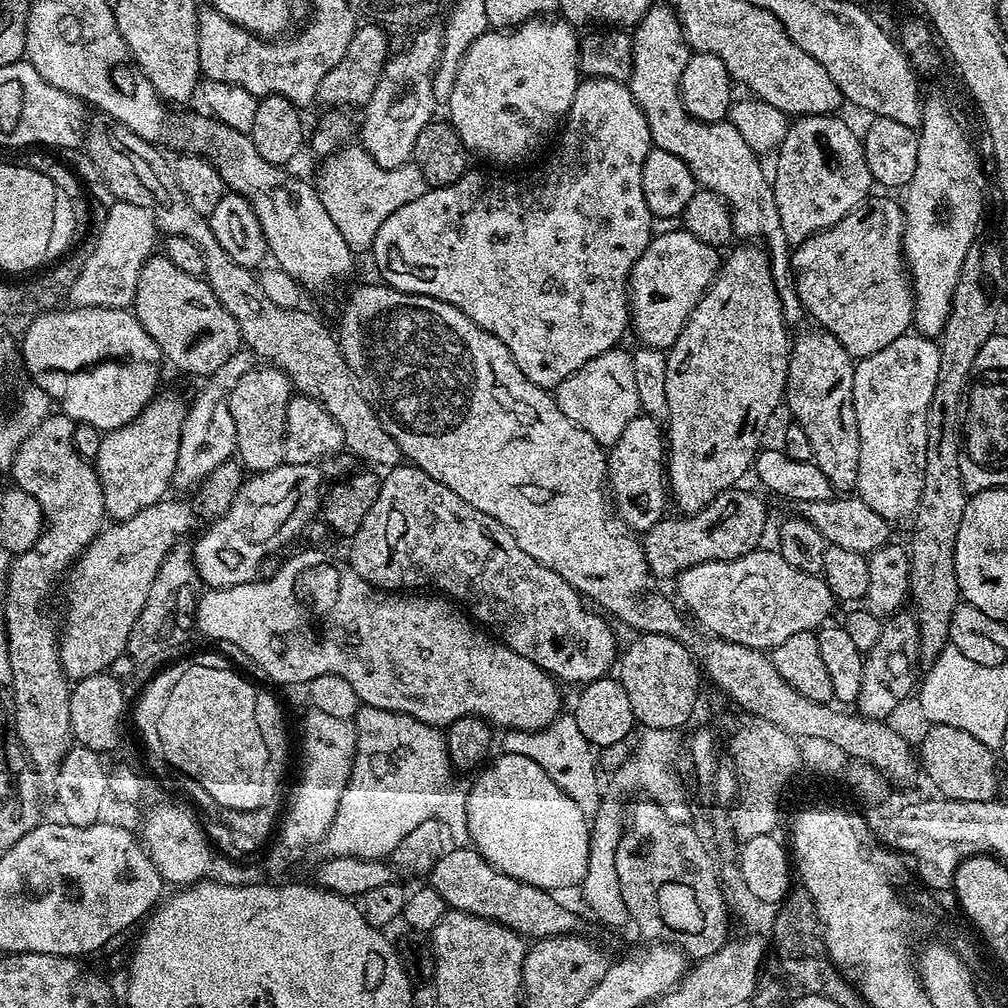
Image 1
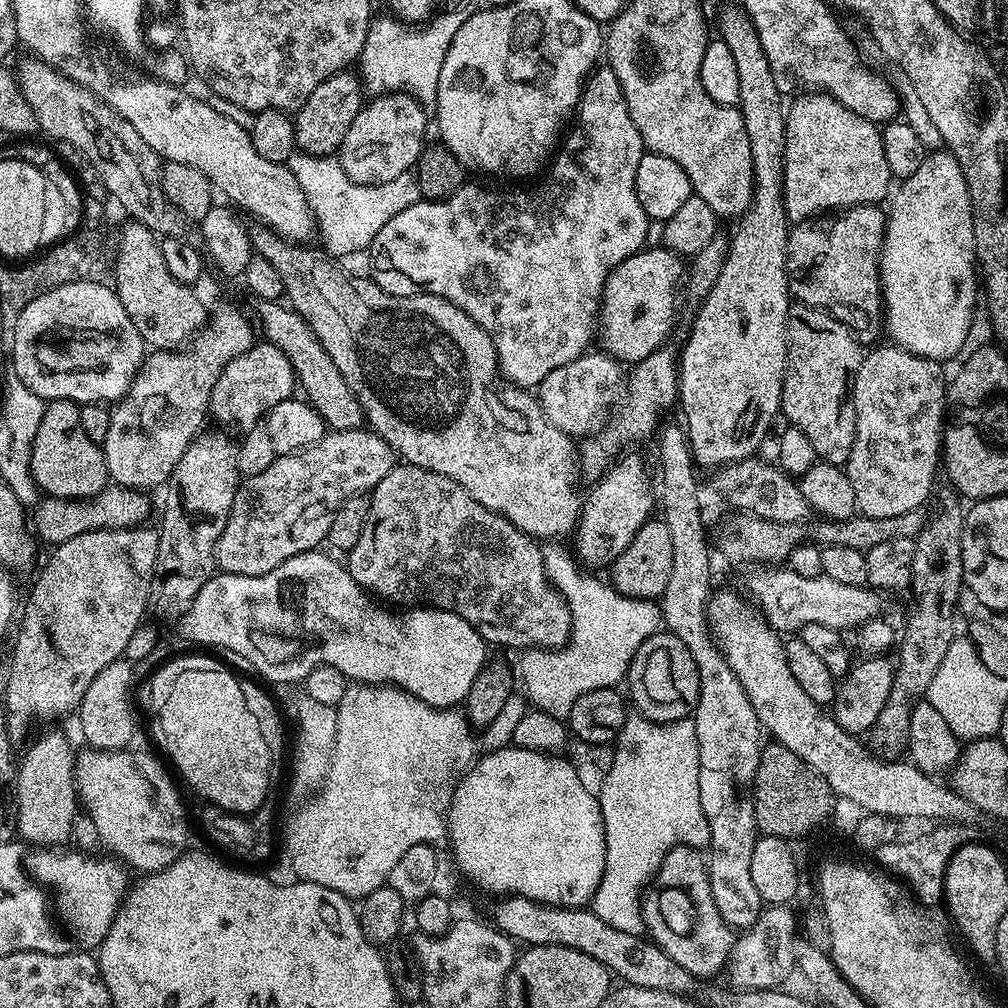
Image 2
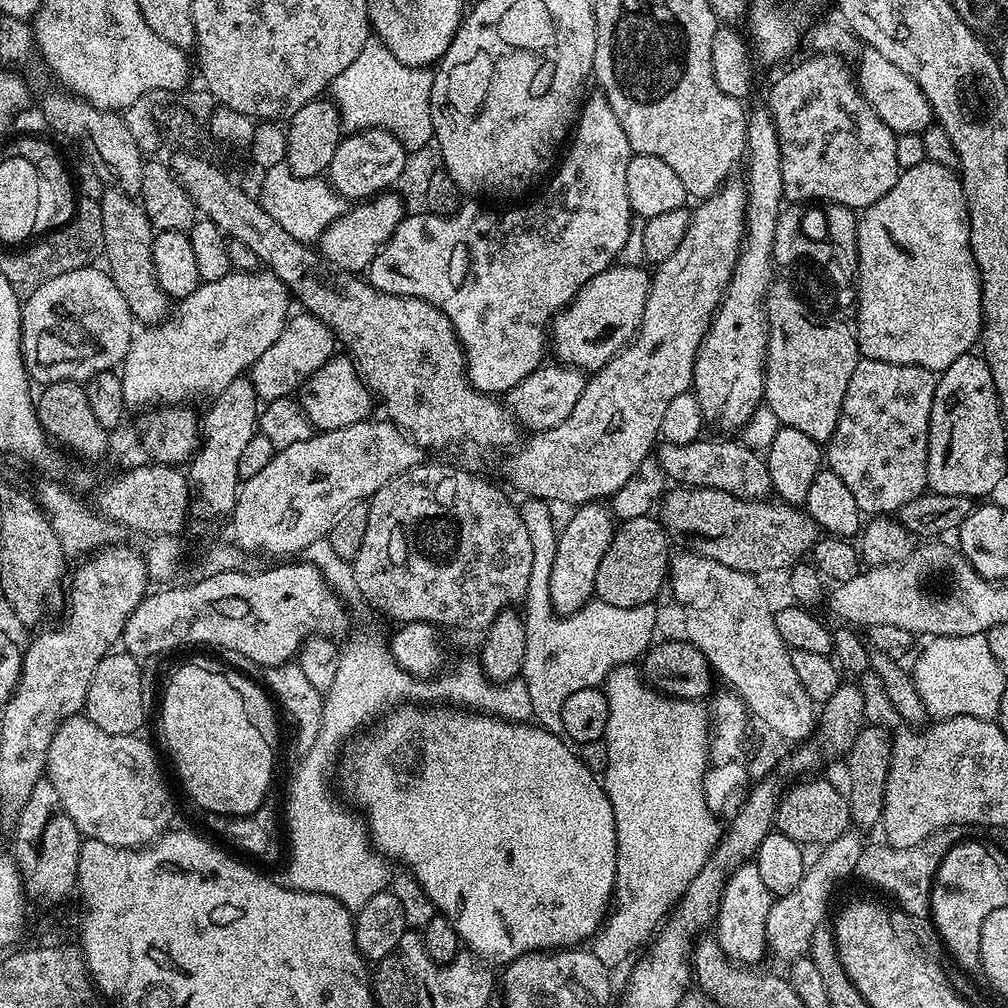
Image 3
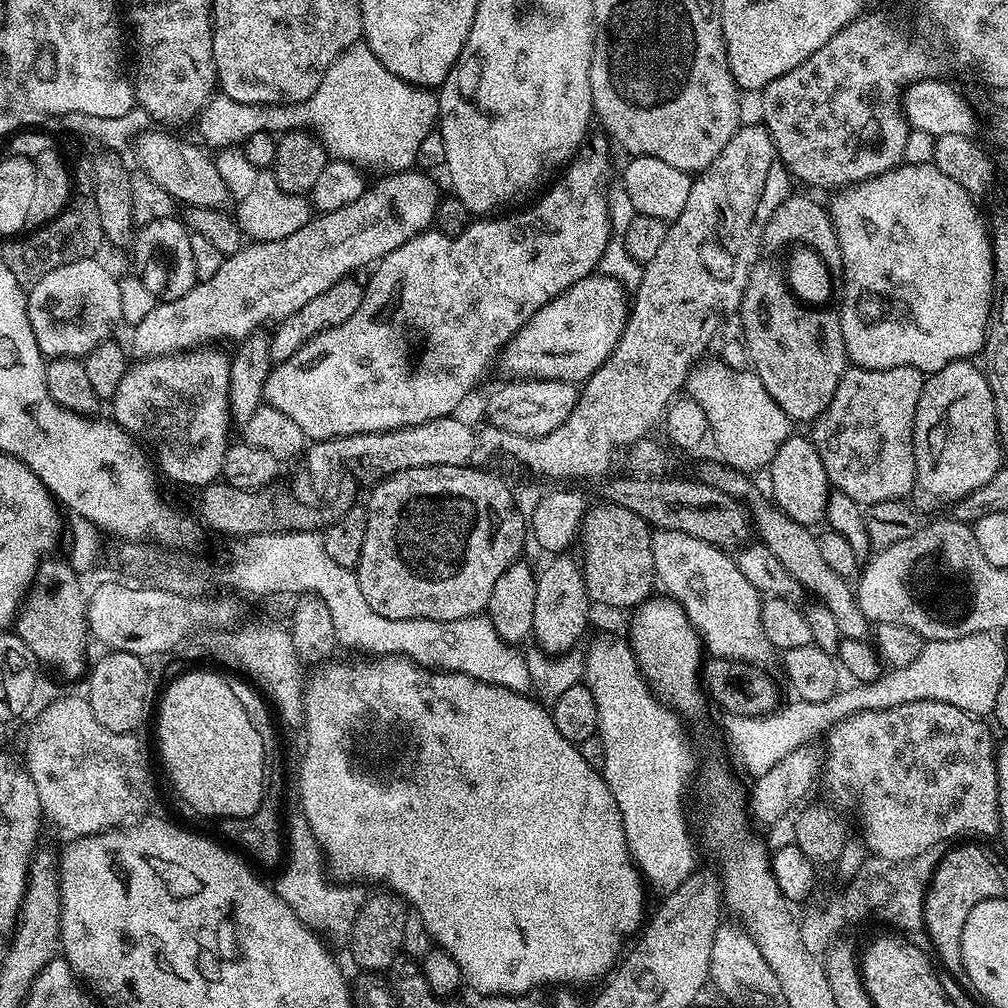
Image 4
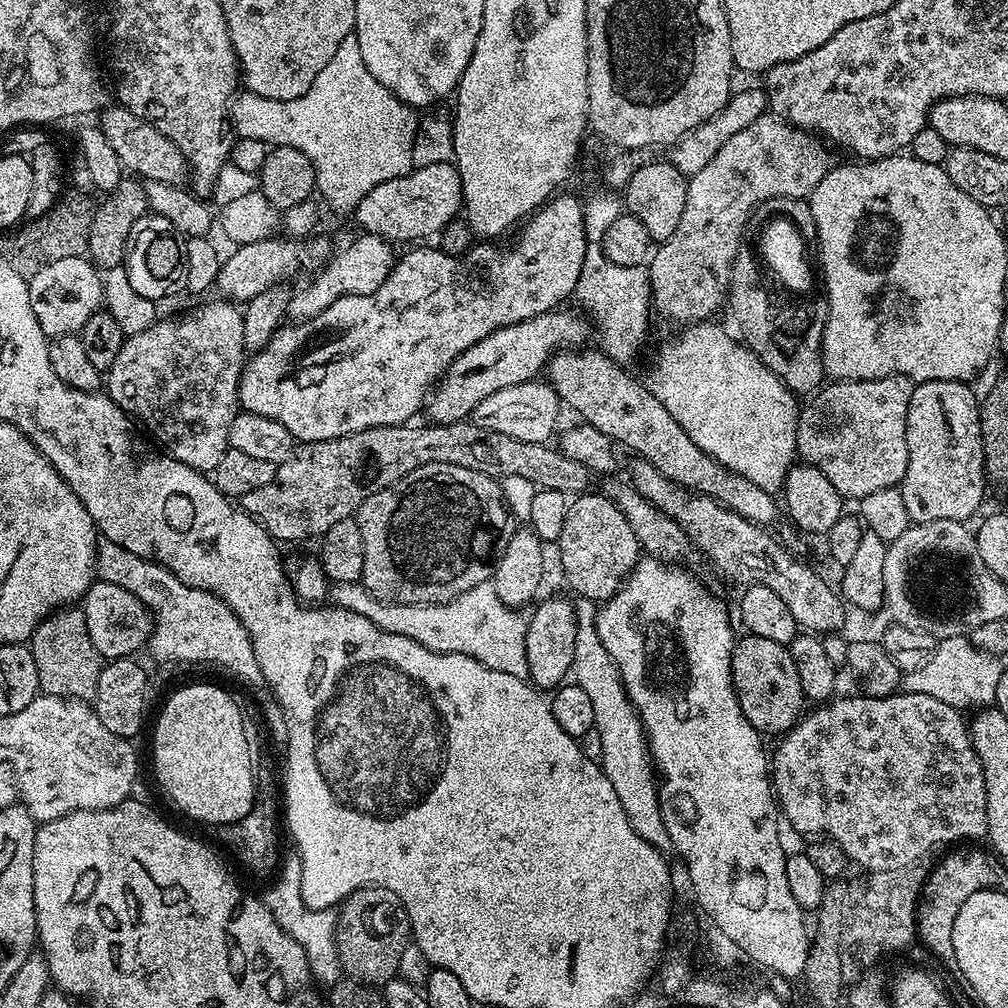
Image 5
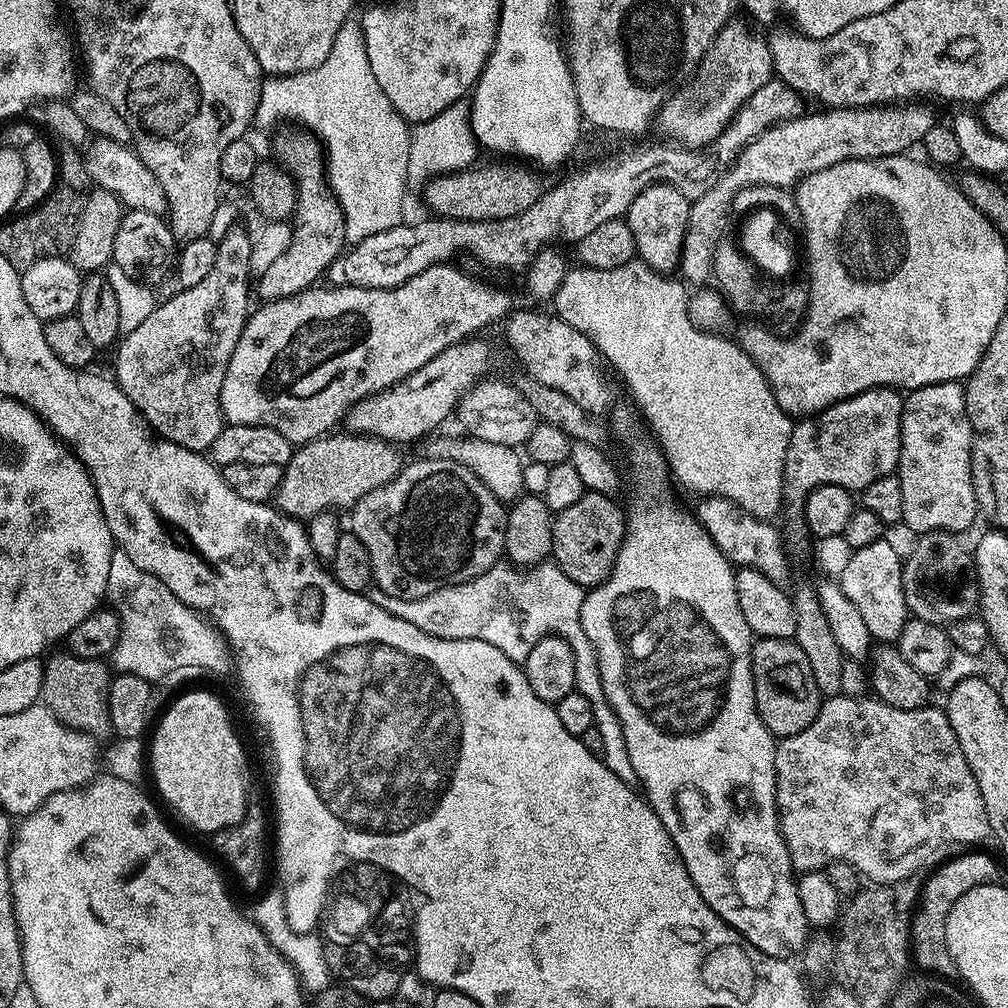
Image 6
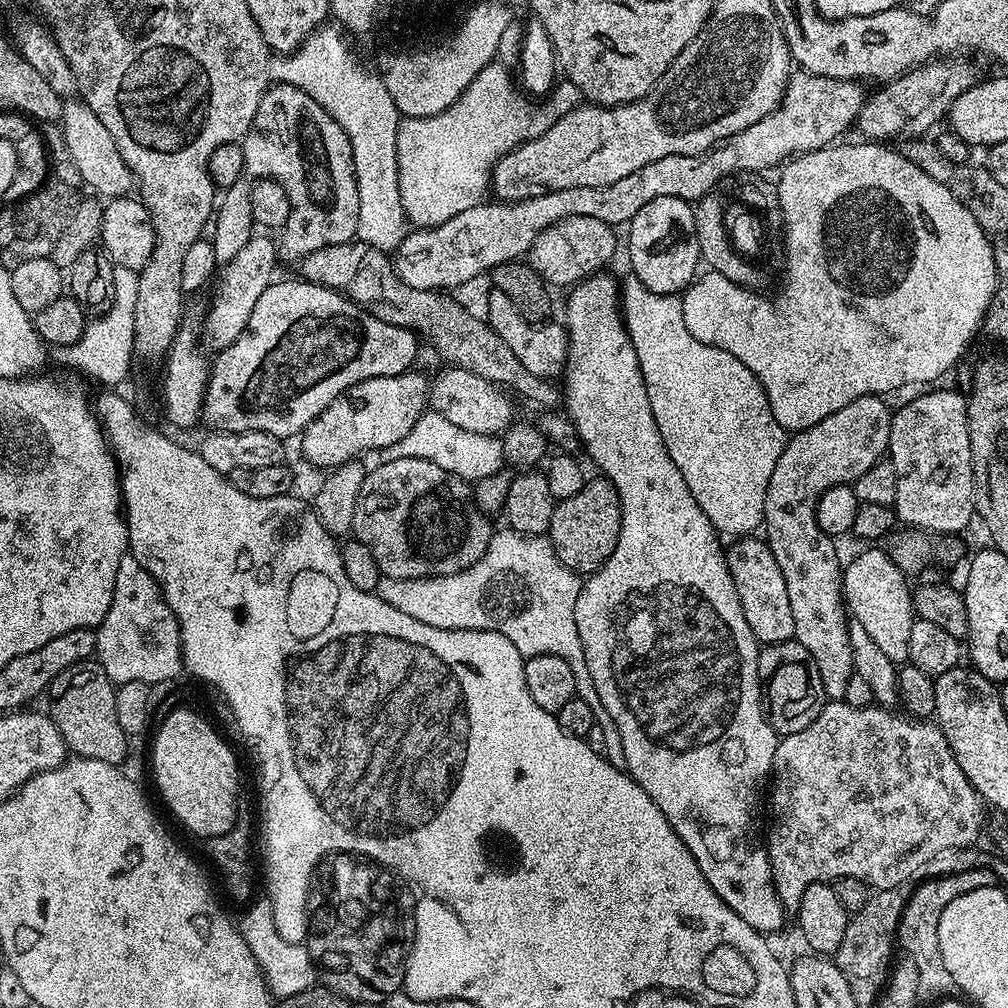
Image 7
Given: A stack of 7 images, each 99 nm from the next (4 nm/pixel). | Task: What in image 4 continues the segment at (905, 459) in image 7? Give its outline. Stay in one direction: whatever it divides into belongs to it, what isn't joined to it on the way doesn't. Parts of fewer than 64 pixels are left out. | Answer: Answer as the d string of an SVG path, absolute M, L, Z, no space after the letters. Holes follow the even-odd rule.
M957 362L942 366L942 370L931 373L925 379L922 386L922 394L918 398L918 410L914 414L914 464L916 466L916 477L914 478L914 486L912 487L911 503L915 505L921 513L932 512L935 508L947 509L953 504L957 504L962 498L966 498L968 494L974 490L978 490L978 486L982 486L986 482L990 482L990 478L994 478L994 474L1000 471L1002 467L1002 453L1000 450L1000 435L996 429L996 411L994 410L994 394L990 394L990 386L988 385L988 377L984 375L979 367L976 368L972 362Z

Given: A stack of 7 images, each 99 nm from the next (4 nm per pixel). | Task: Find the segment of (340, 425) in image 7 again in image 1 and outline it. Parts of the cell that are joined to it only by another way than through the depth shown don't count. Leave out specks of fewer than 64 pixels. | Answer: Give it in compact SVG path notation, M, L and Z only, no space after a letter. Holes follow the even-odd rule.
M683 230L677 232L664 232L653 235L652 241L646 246L642 258L632 267L630 277L630 328L640 339L639 343L645 348L658 348L667 350L682 334L686 322L692 316L698 302L706 295L716 279L722 265L722 256L711 244L694 238L692 234Z

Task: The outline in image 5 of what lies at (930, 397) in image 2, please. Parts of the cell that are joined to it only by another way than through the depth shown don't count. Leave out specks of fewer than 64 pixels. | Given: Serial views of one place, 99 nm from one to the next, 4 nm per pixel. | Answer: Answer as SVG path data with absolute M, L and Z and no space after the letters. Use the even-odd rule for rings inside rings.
M887 376L886 378L874 378L873 380L843 380L841 382L825 383L809 399L813 400L808 405L803 405L800 408L798 430L796 431L797 457L803 463L822 470L822 474L826 474L826 478L837 481L841 496L852 502L859 502L866 494L874 494L874 490L897 487L900 479L906 474L906 462L908 461L908 451L906 450L906 414L910 410L910 394L912 393L913 387L913 381L907 380L905 376Z

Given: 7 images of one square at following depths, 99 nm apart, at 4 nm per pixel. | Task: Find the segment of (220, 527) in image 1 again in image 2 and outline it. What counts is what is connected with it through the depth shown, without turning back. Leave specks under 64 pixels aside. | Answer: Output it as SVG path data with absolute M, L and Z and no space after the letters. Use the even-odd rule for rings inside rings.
M364 426L341 432L329 431L314 446L291 456L277 456L262 474L247 477L236 491L226 530L222 530L222 538L216 543L217 569L239 576L257 576L274 570L274 566L282 566L286 558L319 549L328 539L330 522L334 522L338 506L351 496L371 493L393 467L392 447L377 432Z

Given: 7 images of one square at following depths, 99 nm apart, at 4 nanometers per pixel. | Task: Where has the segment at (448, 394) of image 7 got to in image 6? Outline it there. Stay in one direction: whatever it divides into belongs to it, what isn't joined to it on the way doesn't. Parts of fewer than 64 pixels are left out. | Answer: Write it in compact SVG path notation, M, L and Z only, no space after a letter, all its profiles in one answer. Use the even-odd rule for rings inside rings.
M485 378L475 384L460 400L454 413L460 419L463 430L469 437L481 439L484 443L501 443L502 446L516 448L527 445L530 434L537 426L536 411L521 394L515 383Z

